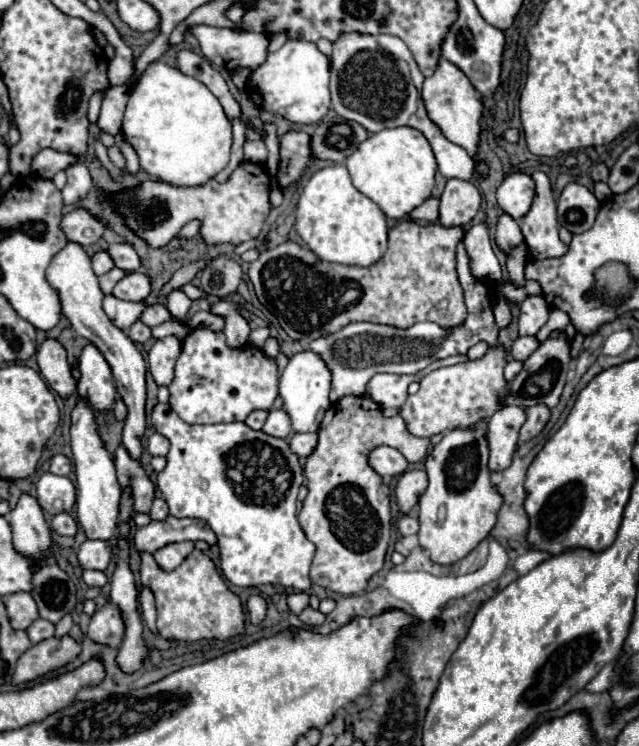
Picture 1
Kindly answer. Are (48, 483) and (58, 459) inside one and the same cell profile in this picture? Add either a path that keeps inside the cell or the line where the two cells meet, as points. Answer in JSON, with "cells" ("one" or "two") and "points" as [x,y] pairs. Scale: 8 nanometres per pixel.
{"cells":"two","points":[[46,469],[48,471],[51,471],[53,474],[58,474],[59,476],[69,476]]}

